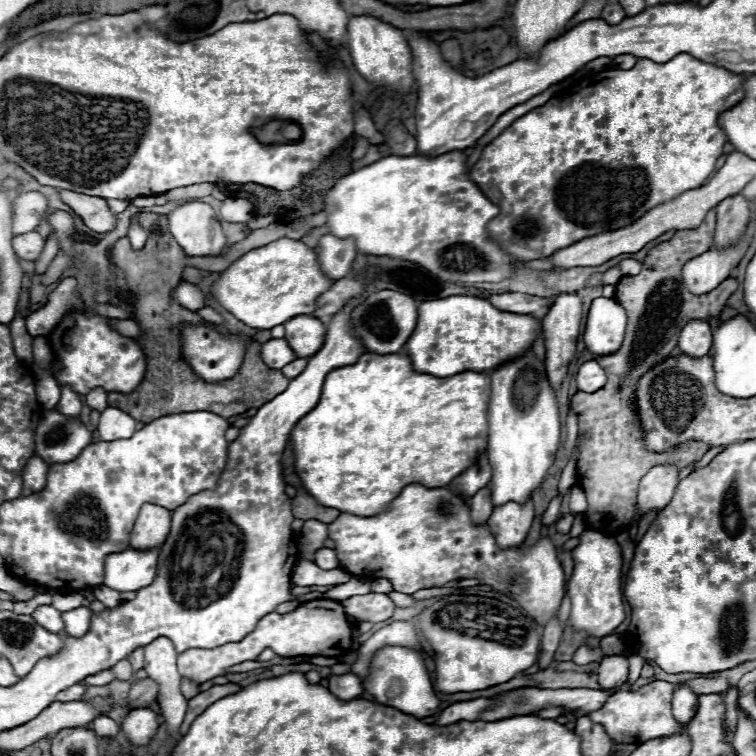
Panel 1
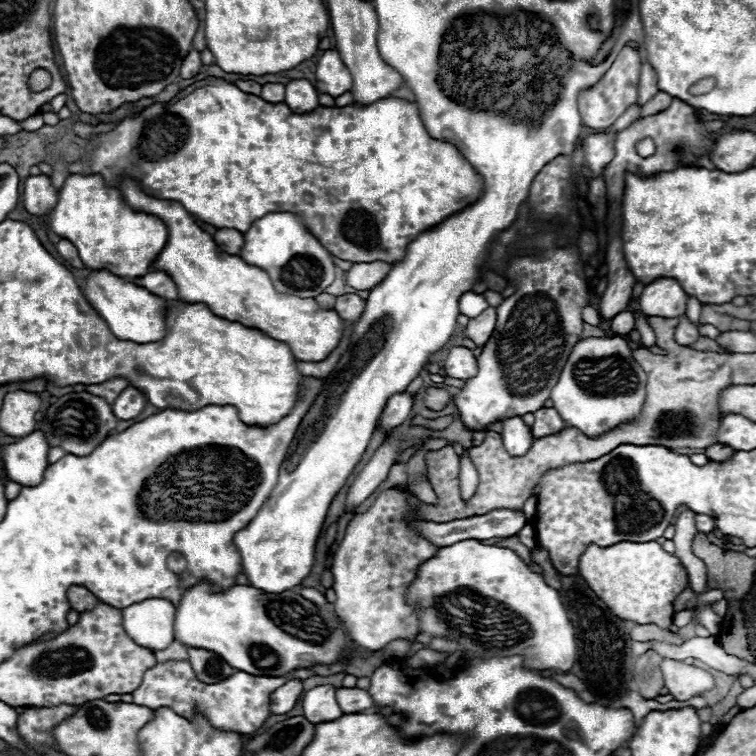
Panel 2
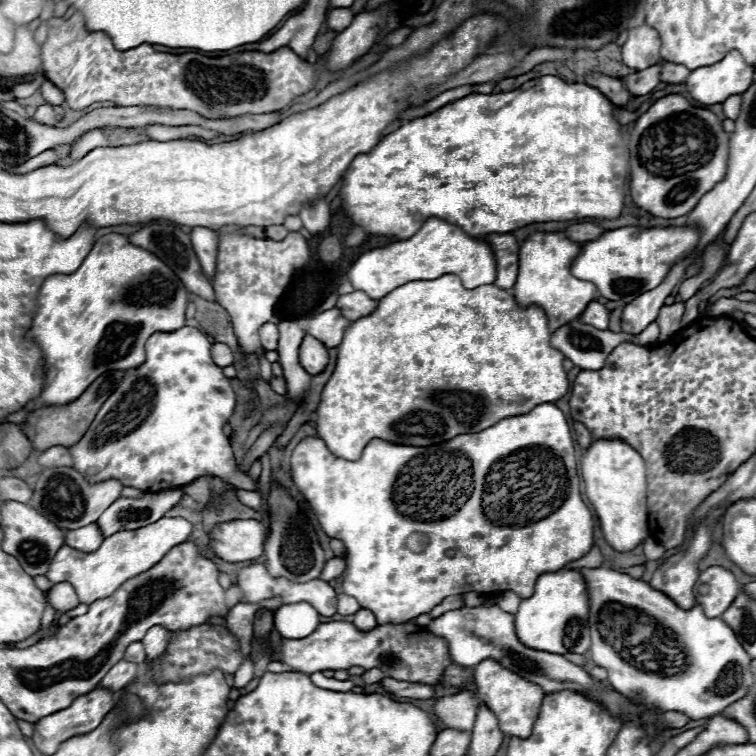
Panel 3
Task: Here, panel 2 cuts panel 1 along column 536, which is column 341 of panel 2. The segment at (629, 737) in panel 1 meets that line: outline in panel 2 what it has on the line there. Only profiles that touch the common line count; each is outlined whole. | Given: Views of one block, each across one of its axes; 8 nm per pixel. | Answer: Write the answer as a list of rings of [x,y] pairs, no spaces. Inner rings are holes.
[[[330,684],[316,686],[304,692],[302,706],[304,706],[304,718],[312,724],[330,722],[344,714],[336,702],[336,688]]]

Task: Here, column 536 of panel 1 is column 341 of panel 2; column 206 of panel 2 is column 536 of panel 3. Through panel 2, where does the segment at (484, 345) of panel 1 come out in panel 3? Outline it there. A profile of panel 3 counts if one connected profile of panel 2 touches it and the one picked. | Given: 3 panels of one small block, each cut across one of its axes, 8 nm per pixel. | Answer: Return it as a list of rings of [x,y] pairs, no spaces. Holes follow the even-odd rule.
[[[536,232],[526,238],[526,242],[520,246],[520,272],[518,280],[512,288],[512,296],[516,298],[518,306],[538,306],[548,316],[550,332],[558,330],[560,326],[566,326],[586,310],[590,302],[596,300],[596,286],[592,282],[578,280],[570,274],[570,264],[578,256],[582,244],[568,240],[564,234],[554,232]]]

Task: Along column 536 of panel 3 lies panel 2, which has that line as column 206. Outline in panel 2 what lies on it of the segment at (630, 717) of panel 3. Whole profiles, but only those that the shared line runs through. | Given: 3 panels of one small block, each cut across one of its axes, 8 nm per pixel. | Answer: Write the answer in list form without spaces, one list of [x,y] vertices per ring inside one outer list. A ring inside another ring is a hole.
[[[188,648],[188,660],[192,664],[196,678],[204,684],[216,684],[236,672],[220,656],[216,656],[214,652],[208,652],[208,650]]]

